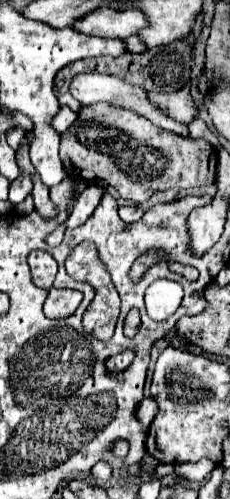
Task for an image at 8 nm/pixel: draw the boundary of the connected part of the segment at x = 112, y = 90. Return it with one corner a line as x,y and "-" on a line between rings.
93,72
93,74
79,74
79,76
75,76
75,78
73,78
73,82
71,82
71,94
73,94
81,104
107,102
107,104
111,104
111,106
115,106
115,108
131,110
131,112
135,112
135,114
139,114
139,116
143,116
143,118
151,120
155,126
159,126
159,128
163,128
163,130
175,132
175,134
185,136
185,138
187,138
187,134
189,134
187,124
183,124
183,122
177,122
177,120
169,118
169,116
167,116
167,114
165,114
157,104
153,104
153,102
147,98
147,92
145,92
143,88
139,88
139,86
135,86
135,84
129,84
129,82
125,82
125,80
117,78
117,76
97,74
97,72

